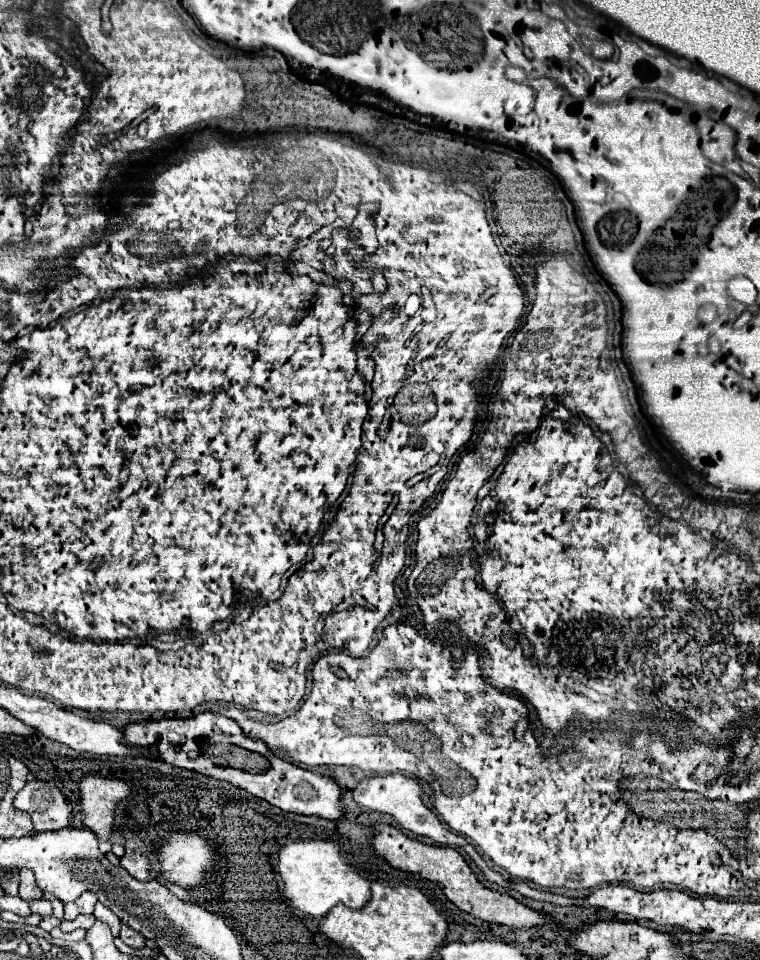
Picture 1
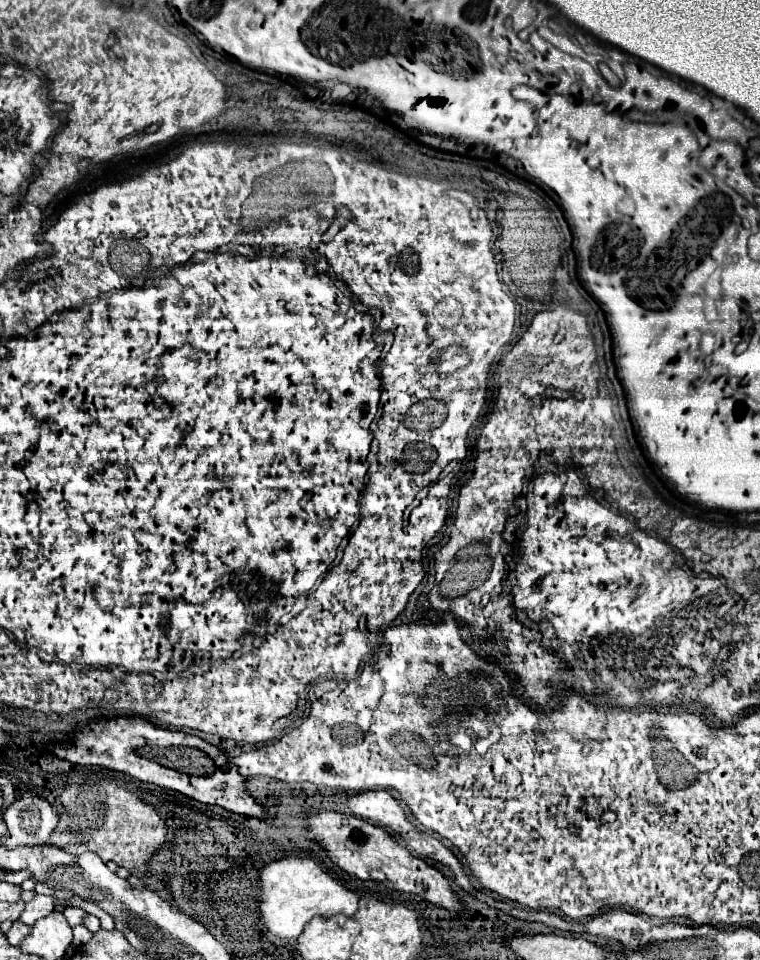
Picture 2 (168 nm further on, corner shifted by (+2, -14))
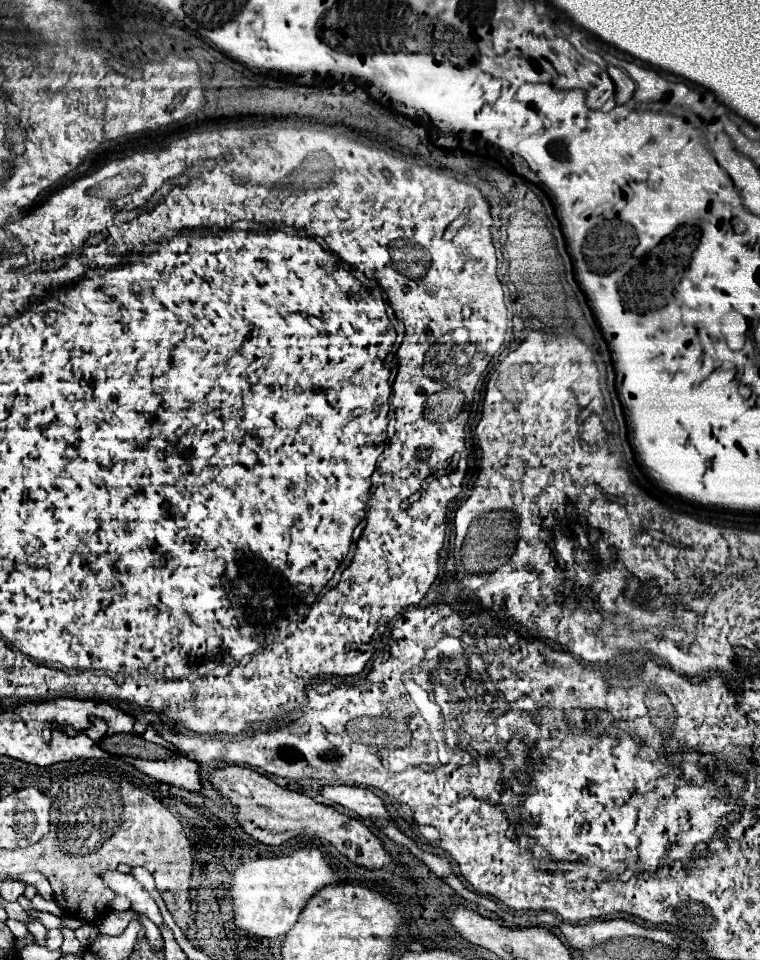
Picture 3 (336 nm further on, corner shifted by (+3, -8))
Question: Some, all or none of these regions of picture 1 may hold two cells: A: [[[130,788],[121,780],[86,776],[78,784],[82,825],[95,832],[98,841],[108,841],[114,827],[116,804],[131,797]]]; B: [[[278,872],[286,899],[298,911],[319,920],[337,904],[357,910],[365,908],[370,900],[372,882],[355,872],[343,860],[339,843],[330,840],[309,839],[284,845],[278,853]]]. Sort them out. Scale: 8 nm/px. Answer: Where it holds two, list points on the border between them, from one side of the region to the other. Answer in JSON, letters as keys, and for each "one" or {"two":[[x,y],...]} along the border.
{"A":"one","B":"one"}

